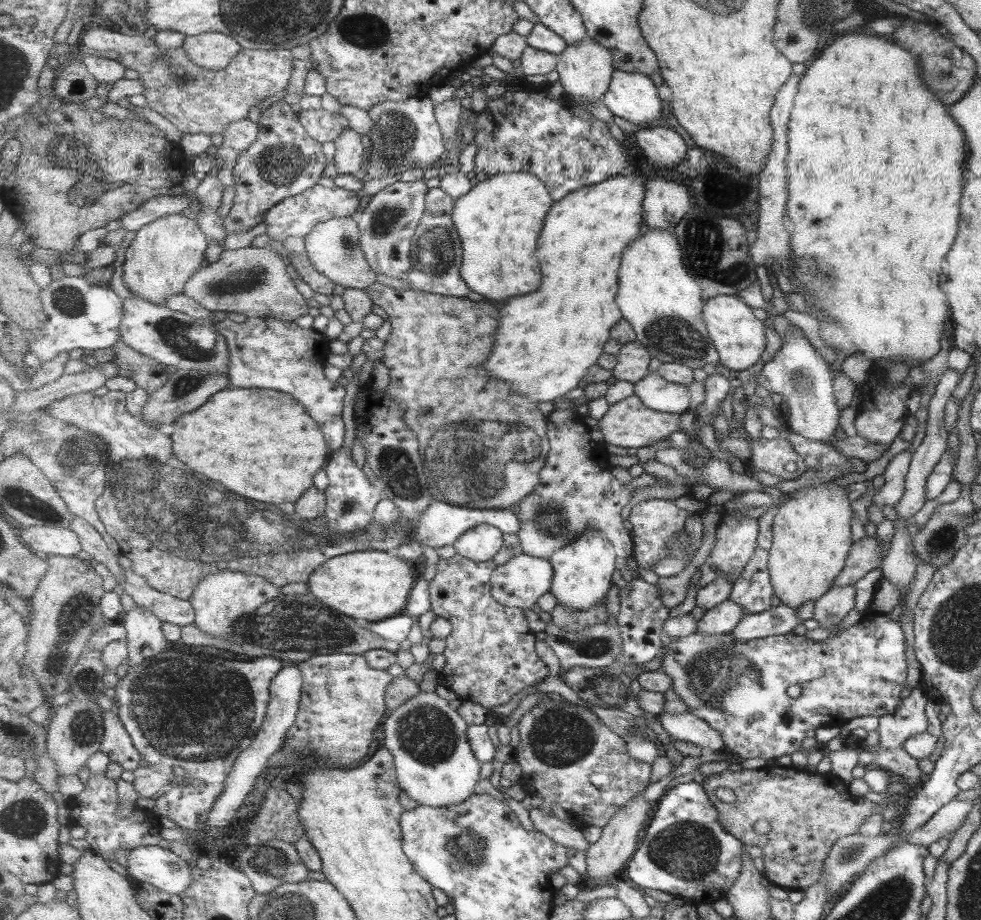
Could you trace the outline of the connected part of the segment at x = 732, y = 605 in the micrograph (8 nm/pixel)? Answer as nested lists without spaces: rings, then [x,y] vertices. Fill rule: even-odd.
[[[729,599],[706,611],[700,620],[697,633],[703,636],[729,635],[745,618],[745,610],[735,600]]]

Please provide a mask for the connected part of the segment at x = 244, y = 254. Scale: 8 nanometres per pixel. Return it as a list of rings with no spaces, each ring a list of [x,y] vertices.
[[[266,245],[262,248],[225,248],[221,260],[202,267],[192,276],[185,285],[184,293],[213,312],[239,312],[248,317],[269,316],[293,322],[309,312],[306,296],[297,287],[287,274],[287,266],[279,253]]]

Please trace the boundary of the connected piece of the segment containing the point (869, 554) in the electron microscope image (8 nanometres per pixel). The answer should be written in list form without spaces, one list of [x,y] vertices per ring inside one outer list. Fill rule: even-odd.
[[[876,536],[863,537],[854,542],[852,551],[848,553],[848,559],[841,573],[832,586],[851,586],[863,578],[869,571],[877,569],[883,563],[881,550],[877,546]]]

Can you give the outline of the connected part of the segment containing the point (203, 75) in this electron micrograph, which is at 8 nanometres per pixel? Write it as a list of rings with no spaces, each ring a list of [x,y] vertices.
[[[95,14],[90,17],[88,29],[80,41],[81,49],[93,50],[115,50],[121,57],[121,64],[139,74],[139,80],[145,87],[143,96],[146,99],[146,106],[162,115],[170,121],[183,134],[221,134],[223,135],[231,124],[243,121],[249,116],[251,108],[261,105],[263,100],[285,91],[289,86],[289,80],[293,78],[293,52],[291,49],[247,49],[242,48],[241,52],[233,58],[233,62],[225,70],[205,70],[191,62],[183,47],[173,49],[171,52],[159,52],[156,37],[148,38],[144,35],[126,35],[119,31],[105,28],[100,23],[100,16]]]

